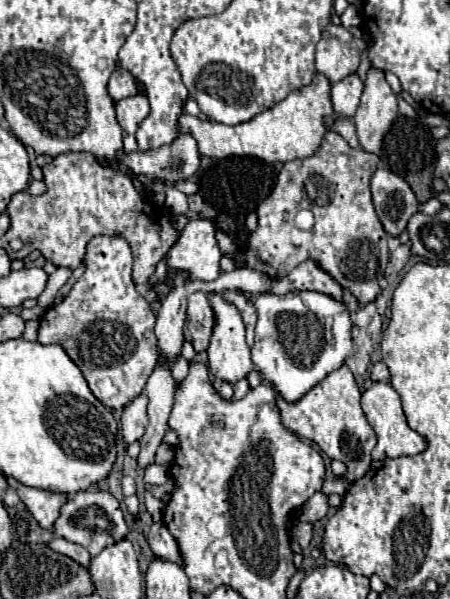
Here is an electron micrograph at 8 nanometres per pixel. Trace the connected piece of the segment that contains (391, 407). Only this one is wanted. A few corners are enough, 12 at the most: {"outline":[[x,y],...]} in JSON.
{"outline":[[390,382],[362,394],[378,444],[372,458],[416,456],[426,438],[406,422]]}

